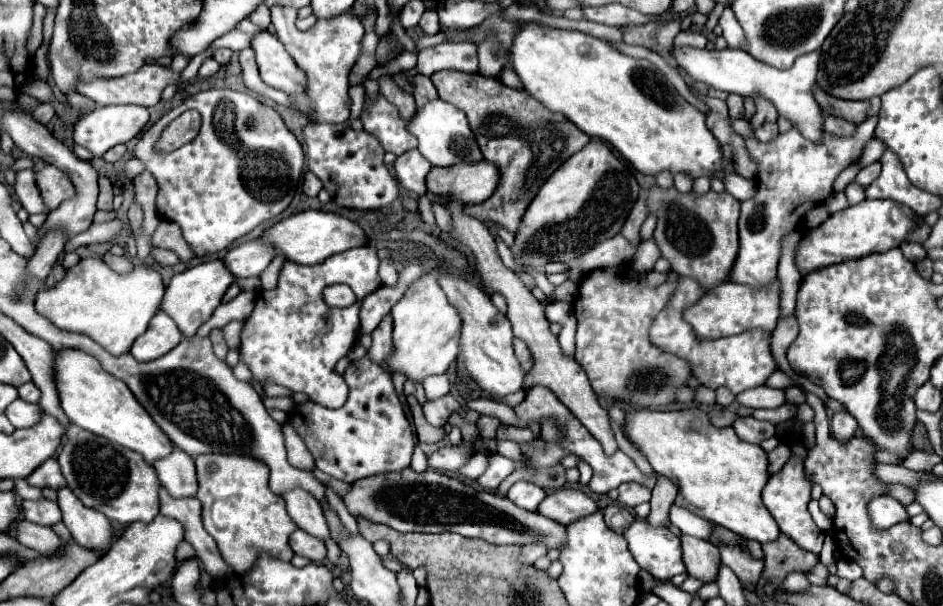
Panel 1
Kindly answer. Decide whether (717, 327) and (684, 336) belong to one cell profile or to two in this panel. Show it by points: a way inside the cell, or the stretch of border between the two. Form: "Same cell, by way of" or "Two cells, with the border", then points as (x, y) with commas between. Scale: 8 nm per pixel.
Two cells, with the border (708, 291), (696, 304), (688, 307), (683, 314), (683, 318), (691, 324), (699, 338), (719, 339), (757, 328)

